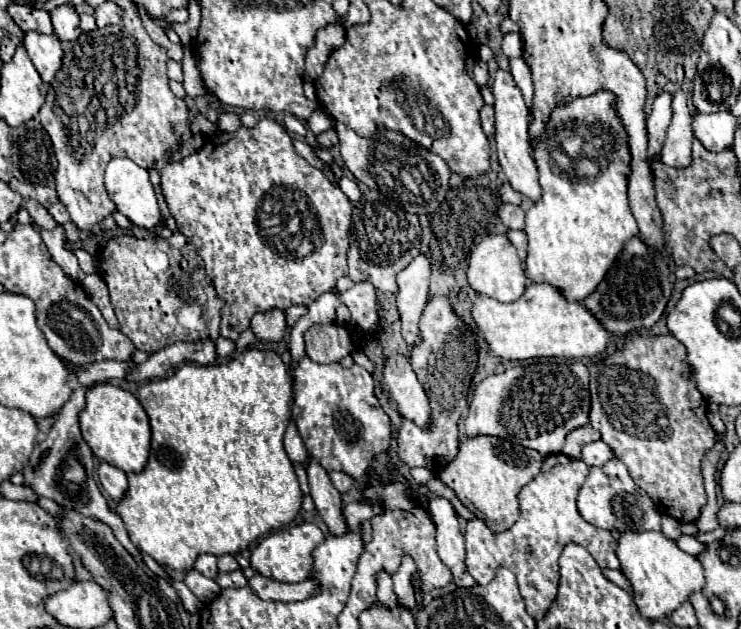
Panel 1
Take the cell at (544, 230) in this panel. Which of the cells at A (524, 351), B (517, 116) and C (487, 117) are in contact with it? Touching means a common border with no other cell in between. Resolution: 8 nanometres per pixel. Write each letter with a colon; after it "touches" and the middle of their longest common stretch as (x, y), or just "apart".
A: touches (559, 289)
B: touches (537, 173)
C: apart

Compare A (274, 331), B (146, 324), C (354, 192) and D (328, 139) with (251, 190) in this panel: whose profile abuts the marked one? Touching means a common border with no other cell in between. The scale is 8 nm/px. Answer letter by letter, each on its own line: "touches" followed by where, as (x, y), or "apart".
A: touches (264, 311)
B: touches (207, 275)
C: touches (343, 191)
D: apart

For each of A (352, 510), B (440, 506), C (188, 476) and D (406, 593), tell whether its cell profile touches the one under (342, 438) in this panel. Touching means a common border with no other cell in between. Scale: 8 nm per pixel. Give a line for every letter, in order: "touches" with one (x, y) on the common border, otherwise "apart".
A: apart
B: apart
C: touches (292, 393)
D: apart

